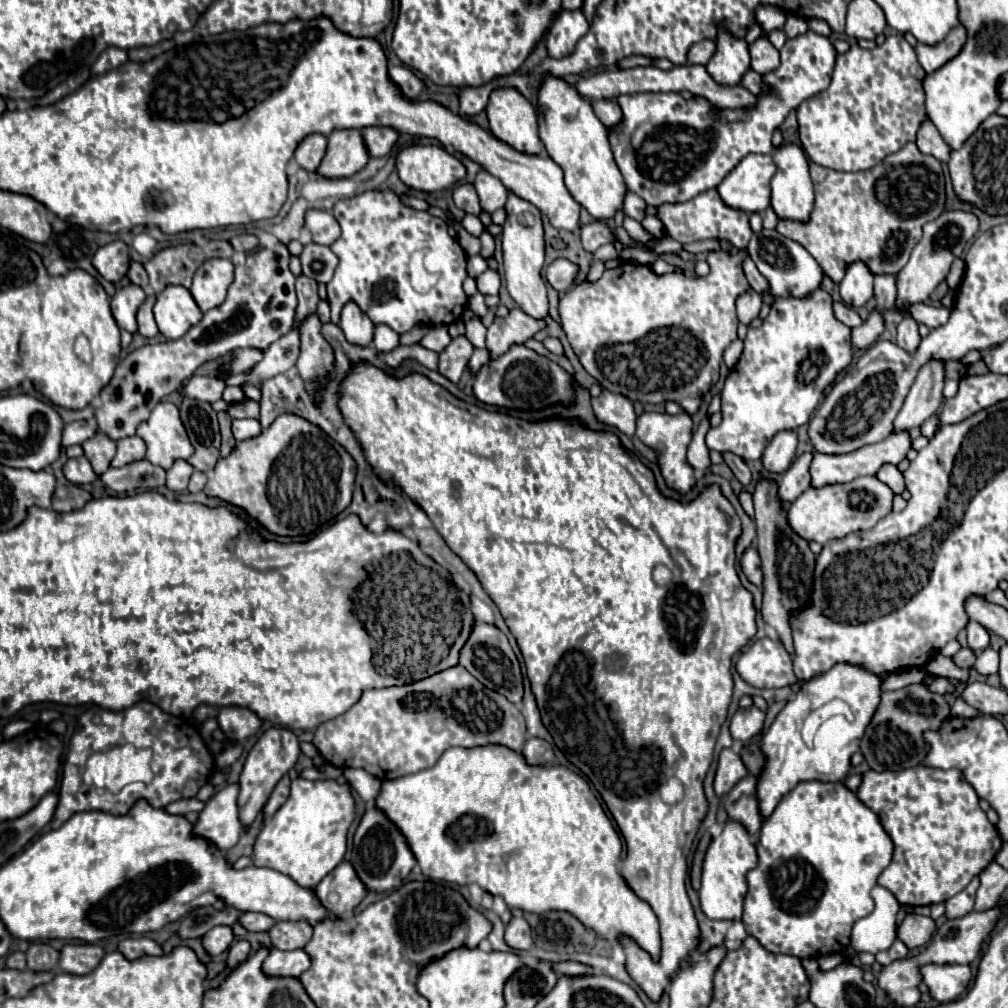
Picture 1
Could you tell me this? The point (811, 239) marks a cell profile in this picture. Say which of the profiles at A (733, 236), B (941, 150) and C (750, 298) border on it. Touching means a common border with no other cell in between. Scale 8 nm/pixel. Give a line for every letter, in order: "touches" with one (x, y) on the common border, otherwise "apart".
A: apart
B: touches (927, 154)
C: apart

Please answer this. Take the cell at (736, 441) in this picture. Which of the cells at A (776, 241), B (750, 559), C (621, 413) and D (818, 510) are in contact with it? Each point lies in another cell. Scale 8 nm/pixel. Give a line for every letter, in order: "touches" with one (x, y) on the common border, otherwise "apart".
A: touches (798, 296)
B: apart
C: apart
D: apart

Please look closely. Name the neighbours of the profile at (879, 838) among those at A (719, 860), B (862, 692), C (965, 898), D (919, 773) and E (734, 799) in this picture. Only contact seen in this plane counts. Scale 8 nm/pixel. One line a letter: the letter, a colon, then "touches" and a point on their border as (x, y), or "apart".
A: touches (747, 881)
B: touches (794, 787)
C: apart
D: touches (883, 830)
E: touches (759, 832)

